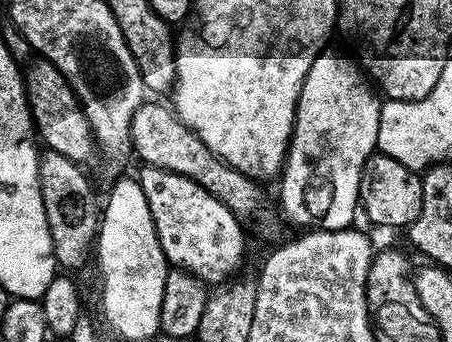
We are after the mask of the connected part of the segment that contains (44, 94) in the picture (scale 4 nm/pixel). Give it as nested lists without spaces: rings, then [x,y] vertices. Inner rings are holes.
[[[34,59],[29,62],[28,68],[24,73],[26,82],[26,91],[30,102],[30,118],[34,121],[34,128],[37,136],[40,138],[41,144],[46,149],[52,151],[60,151],[60,155],[65,158],[79,163],[87,163],[93,157],[96,157],[96,146],[94,143],[94,132],[90,129],[88,119],[84,115],[82,105],[78,102],[77,95],[72,91],[72,87],[68,83],[68,79],[64,79],[64,75],[60,75],[60,71],[52,62],[45,59]]]

